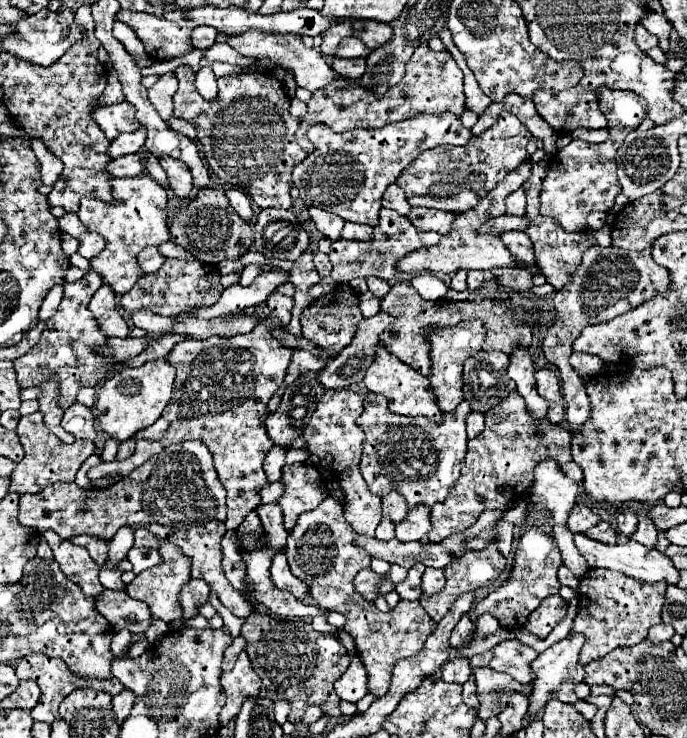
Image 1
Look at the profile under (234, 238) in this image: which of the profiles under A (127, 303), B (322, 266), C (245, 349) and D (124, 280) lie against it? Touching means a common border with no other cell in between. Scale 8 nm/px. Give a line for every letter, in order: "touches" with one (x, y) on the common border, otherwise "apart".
A: touches (205, 262)
B: apart
C: apart
D: touches (169, 233)

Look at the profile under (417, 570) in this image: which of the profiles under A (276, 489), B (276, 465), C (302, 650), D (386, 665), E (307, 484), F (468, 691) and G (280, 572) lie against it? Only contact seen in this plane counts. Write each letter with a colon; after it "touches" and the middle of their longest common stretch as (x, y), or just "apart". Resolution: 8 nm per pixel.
A: apart
B: apart
C: apart
D: touches (409, 600)
E: apart
F: apart
G: apart

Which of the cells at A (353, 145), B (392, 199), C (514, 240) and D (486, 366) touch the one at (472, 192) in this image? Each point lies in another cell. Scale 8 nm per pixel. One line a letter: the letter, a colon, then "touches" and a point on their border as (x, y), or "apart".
A: touches (404, 169)
B: touches (404, 194)
C: apart
D: apart

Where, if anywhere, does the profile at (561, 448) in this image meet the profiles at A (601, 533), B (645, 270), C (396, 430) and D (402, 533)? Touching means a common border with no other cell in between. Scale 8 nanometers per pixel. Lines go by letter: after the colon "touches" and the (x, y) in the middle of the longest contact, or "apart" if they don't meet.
A: apart
B: touches (568, 429)
C: touches (457, 478)
D: touches (430, 521)

